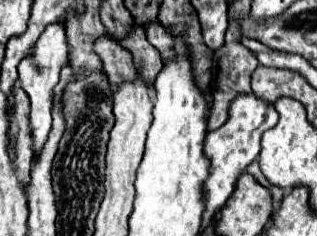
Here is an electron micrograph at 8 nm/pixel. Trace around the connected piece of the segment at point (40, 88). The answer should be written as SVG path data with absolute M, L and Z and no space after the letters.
M60 23L48 25L46 31L40 35L34 55L22 59L18 73L20 73L20 87L26 91L30 99L30 121L32 121L32 139L34 139L34 153L42 149L46 143L46 137L52 127L52 89L60 81L60 69L68 63L70 59L70 49L68 49L68 39L66 39L66 29Z

